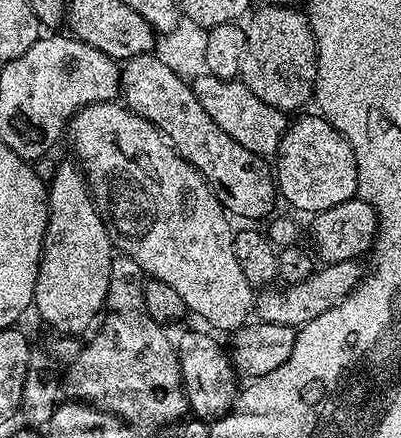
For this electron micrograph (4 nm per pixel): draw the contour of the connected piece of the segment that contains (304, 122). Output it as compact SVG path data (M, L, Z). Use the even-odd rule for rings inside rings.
M318 113L300 114L300 119L292 118L287 124L287 131L281 137L281 145L273 159L273 178L277 184L278 194L291 207L299 211L318 213L325 209L333 209L333 205L341 205L345 201L356 198L359 190L357 181L357 157L351 148L351 140L346 139L332 123Z

